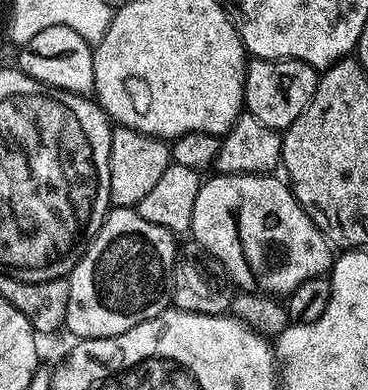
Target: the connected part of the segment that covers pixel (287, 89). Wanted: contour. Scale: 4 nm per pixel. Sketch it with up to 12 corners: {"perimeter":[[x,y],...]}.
{"perimeter":[[253,58],[244,109],[283,132],[311,104],[318,71]]}

